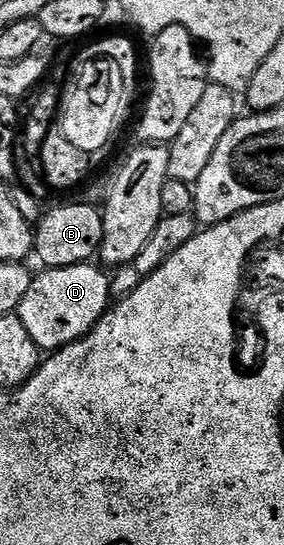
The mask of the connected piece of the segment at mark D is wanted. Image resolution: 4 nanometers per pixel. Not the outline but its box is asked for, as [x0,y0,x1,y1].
[17,263,112,351]

